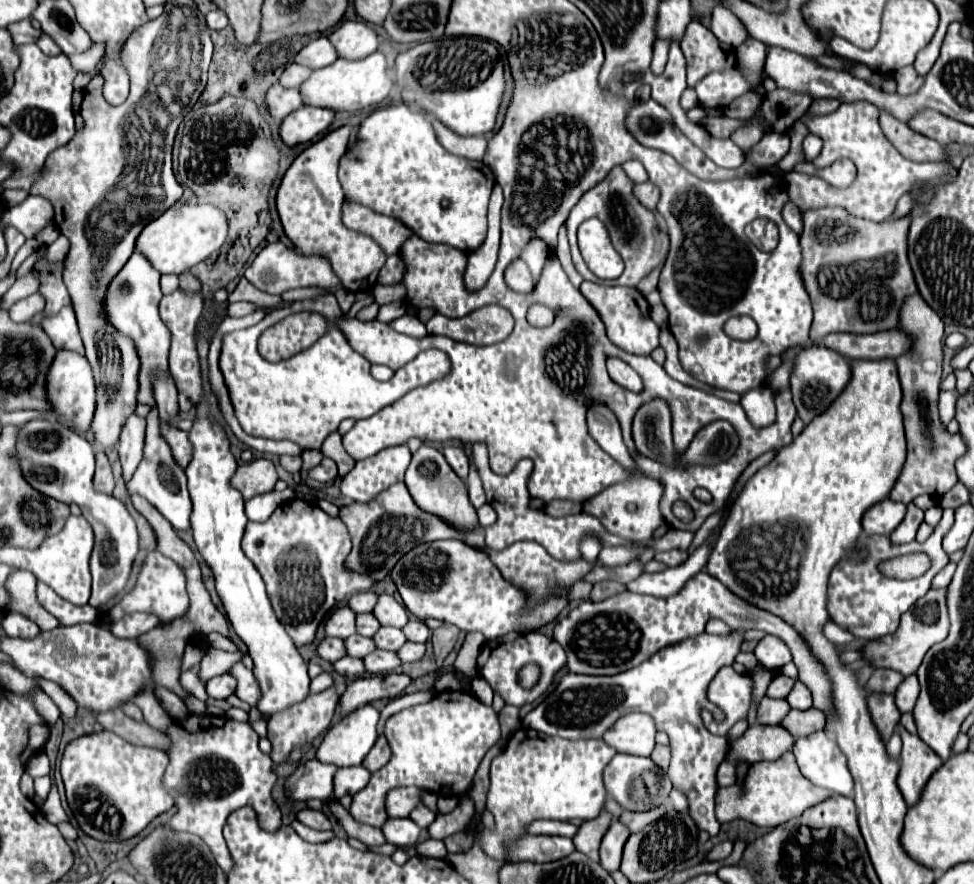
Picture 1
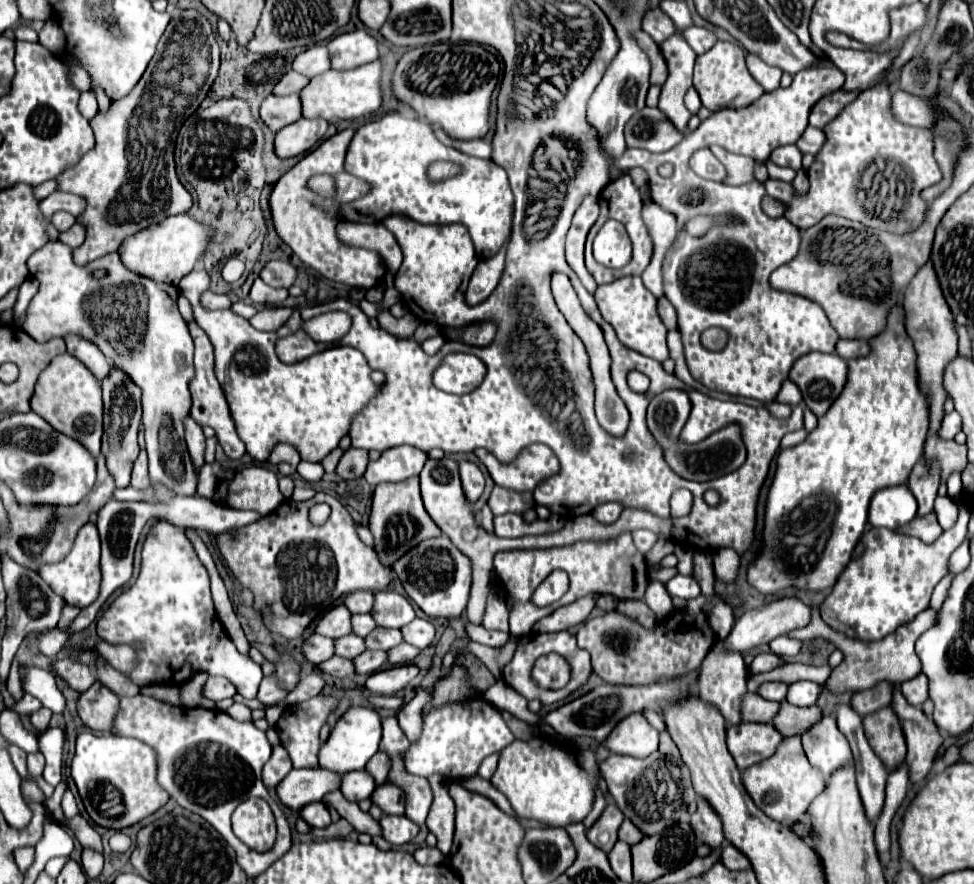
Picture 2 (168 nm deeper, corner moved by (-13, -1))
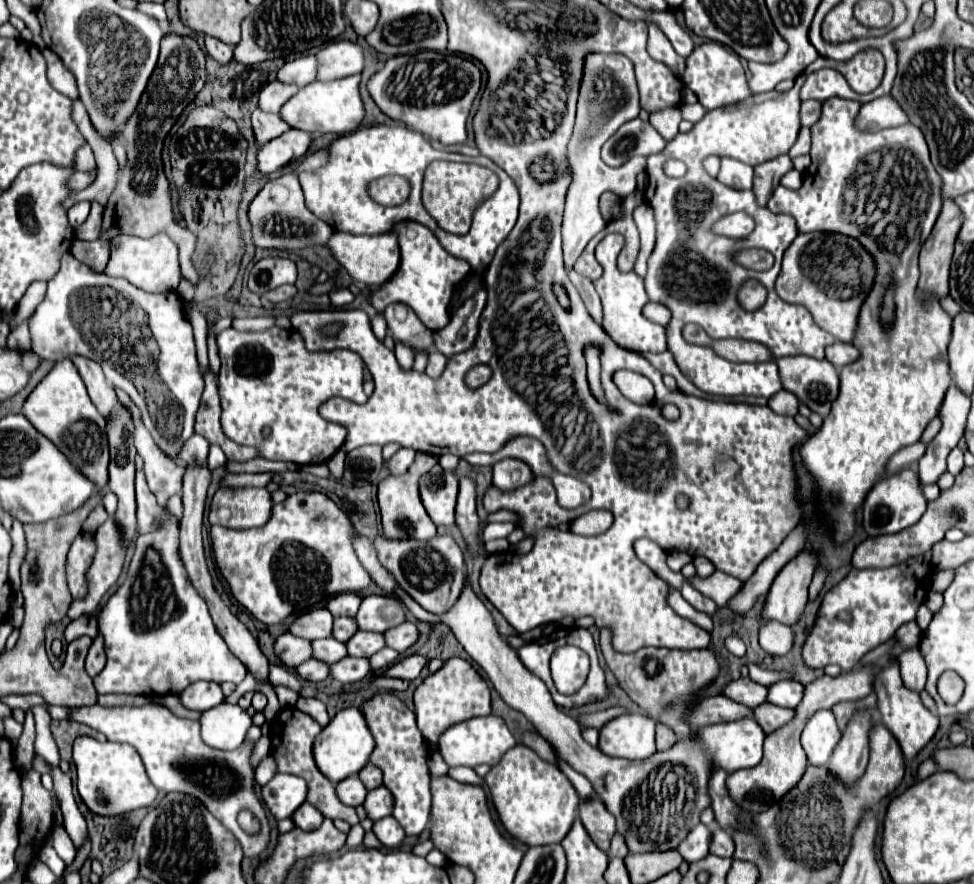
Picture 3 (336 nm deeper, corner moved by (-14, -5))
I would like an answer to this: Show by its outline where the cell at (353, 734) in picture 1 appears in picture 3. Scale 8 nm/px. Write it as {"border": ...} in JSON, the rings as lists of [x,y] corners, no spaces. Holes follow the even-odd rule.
{"border":[[[345,708],[337,712],[337,716],[321,730],[321,734],[315,740],[313,754],[317,768],[333,782],[341,782],[353,774],[359,774],[359,770],[369,762],[369,756],[375,748],[375,738],[367,726],[367,720],[359,708]]]}

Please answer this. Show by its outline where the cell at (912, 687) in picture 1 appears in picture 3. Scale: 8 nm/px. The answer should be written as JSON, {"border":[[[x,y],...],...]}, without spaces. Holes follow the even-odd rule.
{"border":[[[915,648],[915,652],[903,652],[899,658],[899,668],[905,688],[923,692],[927,682],[927,668],[923,664],[923,656],[919,656],[919,648]]]}

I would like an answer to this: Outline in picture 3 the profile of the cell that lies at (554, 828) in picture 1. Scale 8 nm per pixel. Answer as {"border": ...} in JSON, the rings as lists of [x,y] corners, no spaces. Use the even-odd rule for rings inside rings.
{"border":[[[453,768],[453,770],[449,770],[449,776],[461,784],[475,784],[475,786],[485,784],[485,780],[479,778],[473,768]]]}

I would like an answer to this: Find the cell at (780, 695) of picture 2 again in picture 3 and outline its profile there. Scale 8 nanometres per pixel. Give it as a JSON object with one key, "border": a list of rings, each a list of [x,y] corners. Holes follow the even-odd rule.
{"border":[[[741,678],[737,682],[731,682],[725,688],[725,696],[731,696],[733,700],[739,700],[741,704],[747,704],[749,708],[757,708],[763,702],[767,702],[767,686],[761,686],[757,682],[751,682],[749,678]]]}

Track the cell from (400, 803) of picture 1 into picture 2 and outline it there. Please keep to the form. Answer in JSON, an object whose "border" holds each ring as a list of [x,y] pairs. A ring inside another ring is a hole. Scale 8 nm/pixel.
{"border":[[[390,782],[378,786],[370,800],[384,812],[384,814],[404,814],[404,796],[402,790]]]}

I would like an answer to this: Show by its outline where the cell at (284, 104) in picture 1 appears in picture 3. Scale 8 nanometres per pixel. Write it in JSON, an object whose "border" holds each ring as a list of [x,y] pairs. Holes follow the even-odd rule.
{"border":[[[255,110],[253,116],[251,116],[251,122],[253,122],[253,132],[255,132],[255,138],[257,138],[257,144],[267,144],[269,140],[281,136],[283,132],[287,132],[291,126],[279,116],[279,114],[273,114],[273,112],[265,112],[265,110]]]}

